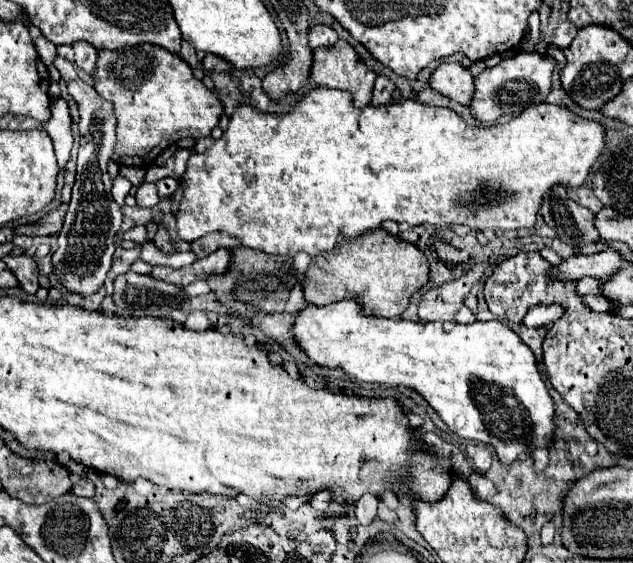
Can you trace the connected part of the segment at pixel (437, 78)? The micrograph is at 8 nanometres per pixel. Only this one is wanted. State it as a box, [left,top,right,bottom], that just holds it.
[430,63,474,105]

